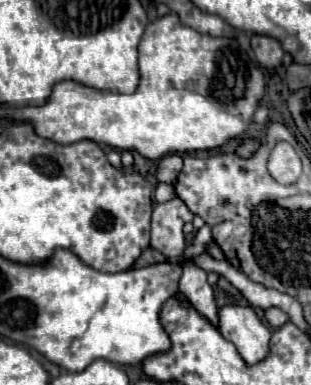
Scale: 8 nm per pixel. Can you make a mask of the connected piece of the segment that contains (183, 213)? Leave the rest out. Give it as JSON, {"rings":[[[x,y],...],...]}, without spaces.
{"rings":[[[179,198],[153,206],[151,240],[159,246],[155,250],[165,254],[171,264],[181,264],[181,230],[187,218],[193,218],[193,214]]]}

